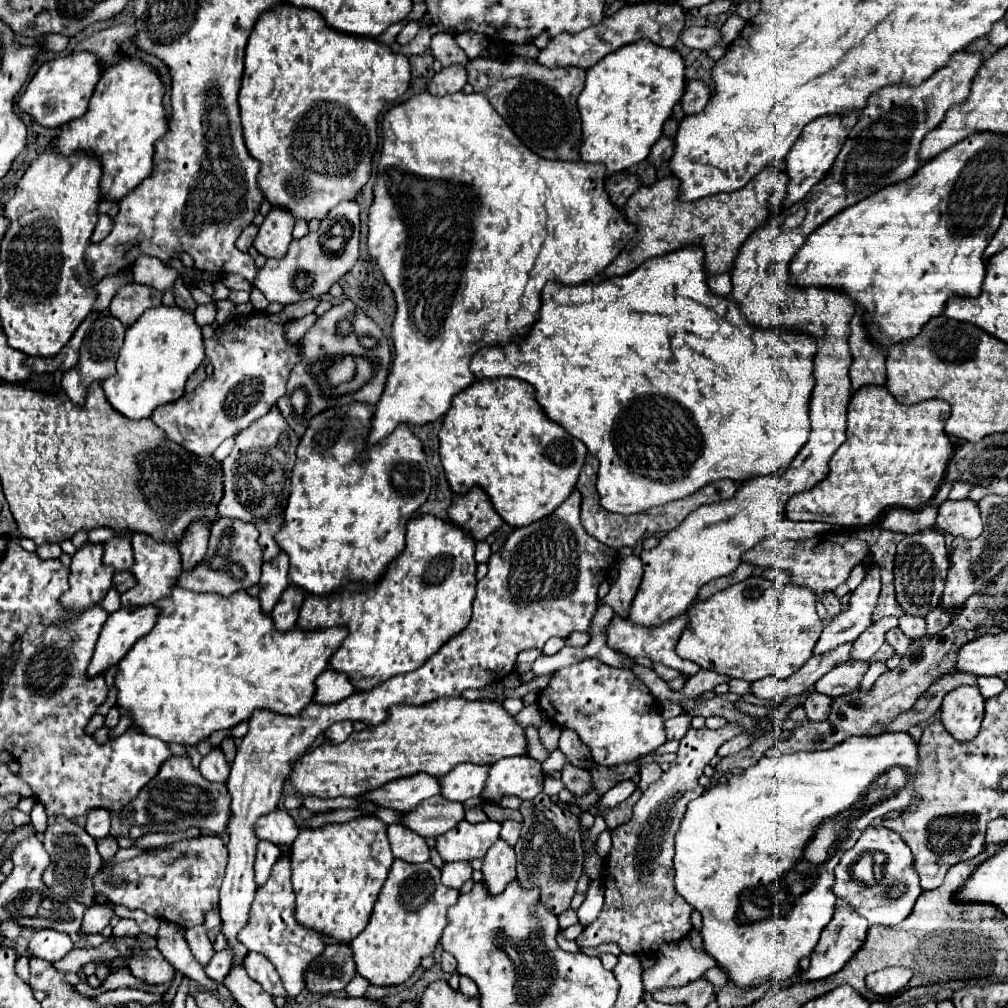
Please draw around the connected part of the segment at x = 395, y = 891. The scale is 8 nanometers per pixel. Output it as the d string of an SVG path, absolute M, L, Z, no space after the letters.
M395 860L373 906L369 924L351 942L357 974L375 986L395 986L407 982L419 968L421 960L433 954L447 922L447 908L453 906L457 898L457 890L441 886L441 872L431 862L413 866Z

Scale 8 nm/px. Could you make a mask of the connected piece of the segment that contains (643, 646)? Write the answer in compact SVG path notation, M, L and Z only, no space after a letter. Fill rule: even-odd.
M687 612L681 614L679 618L671 618L671 620L665 622L663 626L651 626L651 628L633 624L633 622L629 622L629 620L617 616L617 618L613 618L613 620L609 622L609 626L607 626L607 646L613 648L615 652L621 652L621 654L629 656L629 658L647 656L649 660L661 662L661 664L665 664L665 666L669 666L669 668L675 668L675 670L679 670L679 672L685 674L685 676L693 676L693 674L699 672L699 666L693 664L693 662L689 662L689 660L679 658L677 652L675 652L675 646L677 646L677 642L679 642L679 636L681 636L681 632L687 628L687 624L689 624Z

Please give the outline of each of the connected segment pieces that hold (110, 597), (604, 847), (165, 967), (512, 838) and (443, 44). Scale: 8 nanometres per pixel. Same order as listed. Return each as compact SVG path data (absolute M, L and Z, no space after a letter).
M111 588L111 590L107 592L107 598L103 598L101 608L103 608L105 612L109 612L109 614L113 614L113 612L117 612L117 610L121 608L121 604L119 604L119 592L117 592L115 588Z
M605 830L604 832L602 832L598 839L597 839L597 843L596 843L596 851L598 853L598 855L601 858L605 858L608 856L609 851L611 849L611 831L610 830Z
M157 948L141 950L137 956L133 956L131 972L133 972L133 976L137 976L139 980L143 980L147 984L169 982L175 976L173 966L161 956L161 952Z
M505 820L501 824L501 832L499 832L499 838L505 840L509 846L513 846L519 838L519 830L521 830L521 824L515 822L515 820Z
M437 34L437 38L431 40L431 54L443 64L443 68L469 62L467 54L455 44L453 34Z

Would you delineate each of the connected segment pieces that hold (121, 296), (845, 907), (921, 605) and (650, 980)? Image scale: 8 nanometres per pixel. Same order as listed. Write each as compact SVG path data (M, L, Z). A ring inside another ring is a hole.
M133 282L117 290L117 294L111 300L109 314L121 320L125 328L129 328L133 322L137 322L137 318L145 310L155 308L155 306L161 306L161 294L151 286L141 286Z
M839 904L835 906L835 914L831 918L831 922L825 926L825 930L821 932L821 940L817 944L817 948L811 954L811 966L807 972L799 972L797 974L797 982L813 982L813 980L823 980L829 978L831 974L837 974L847 962L849 958L861 948L861 944L865 942L867 936L867 926L869 922L865 918L861 918L849 904Z
M927 530L923 534L907 536L905 540L899 542L895 558L895 594L905 614L925 618L927 612L939 606L939 598L945 588L947 566L949 566L949 554L943 534Z
M685 936L679 942L661 946L657 964L643 972L643 986L649 992L655 988L683 986L701 978L701 974L713 966L713 958L707 952L697 950L691 944L691 936Z

